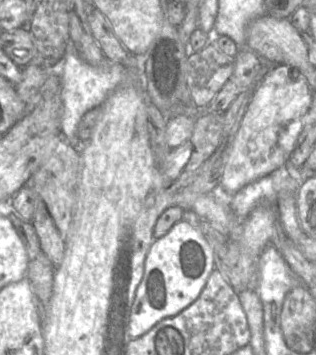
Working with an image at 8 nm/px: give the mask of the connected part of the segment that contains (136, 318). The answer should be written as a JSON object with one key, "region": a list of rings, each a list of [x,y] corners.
{"region":[[[186,220],[175,223],[165,235],[154,239],[147,252],[143,276],[137,286],[131,306],[128,324],[128,333],[131,339],[144,335],[160,320],[177,315],[194,302],[204,288],[213,269],[214,253],[210,244],[198,227],[191,225]]]}

